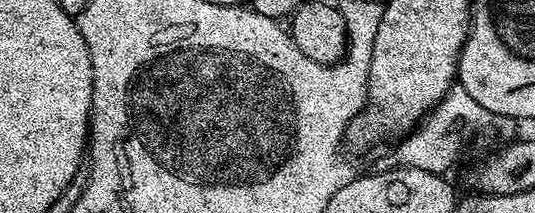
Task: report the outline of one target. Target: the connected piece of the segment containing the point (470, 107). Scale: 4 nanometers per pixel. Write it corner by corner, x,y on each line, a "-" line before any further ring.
452,85
451,91
427,113
417,129
402,139
401,142
404,142
395,150
396,163
446,175
447,169
454,164
463,141
474,134
485,133
494,122
497,122
497,115
481,108
481,104
477,104
477,100
473,100
473,96
469,96
463,86

